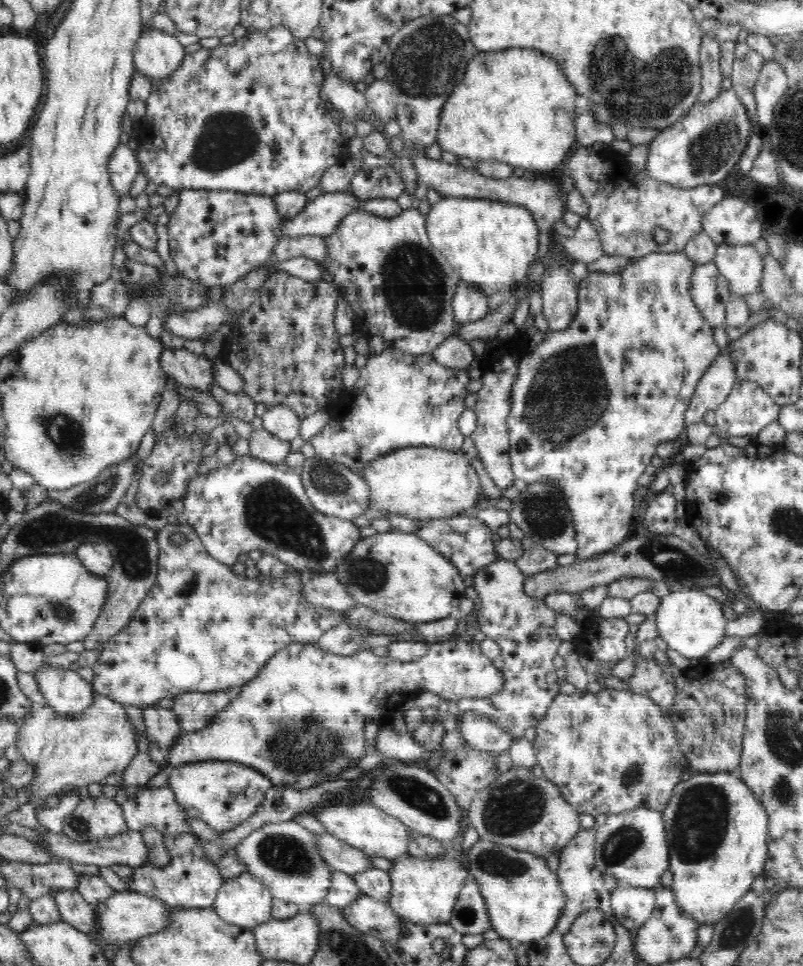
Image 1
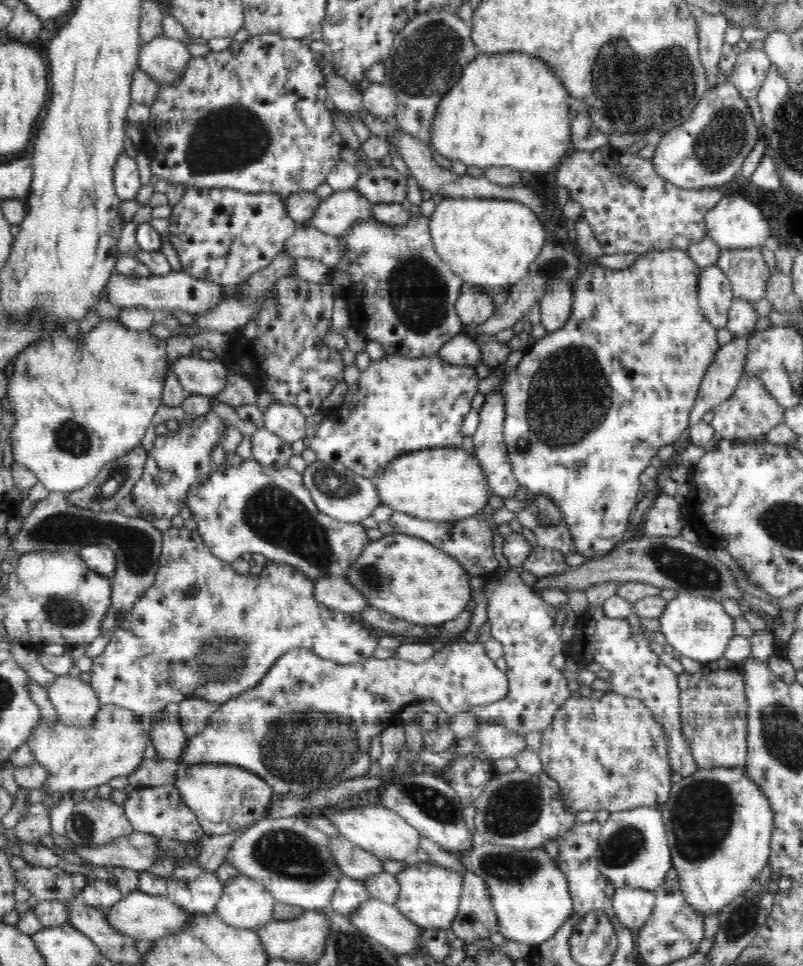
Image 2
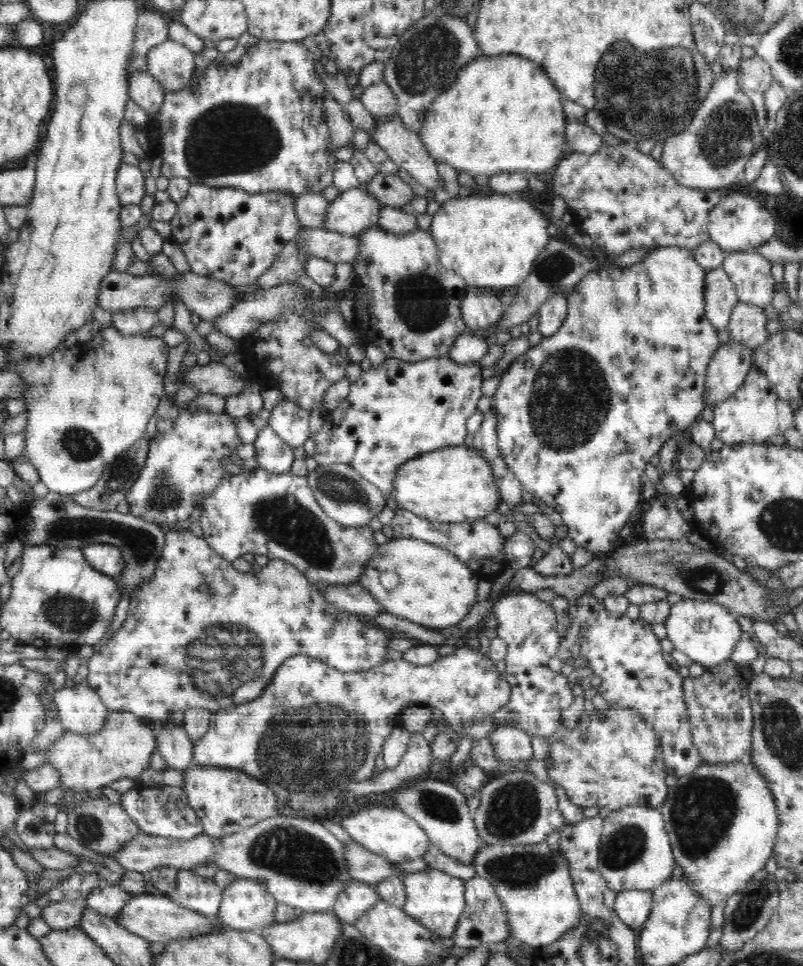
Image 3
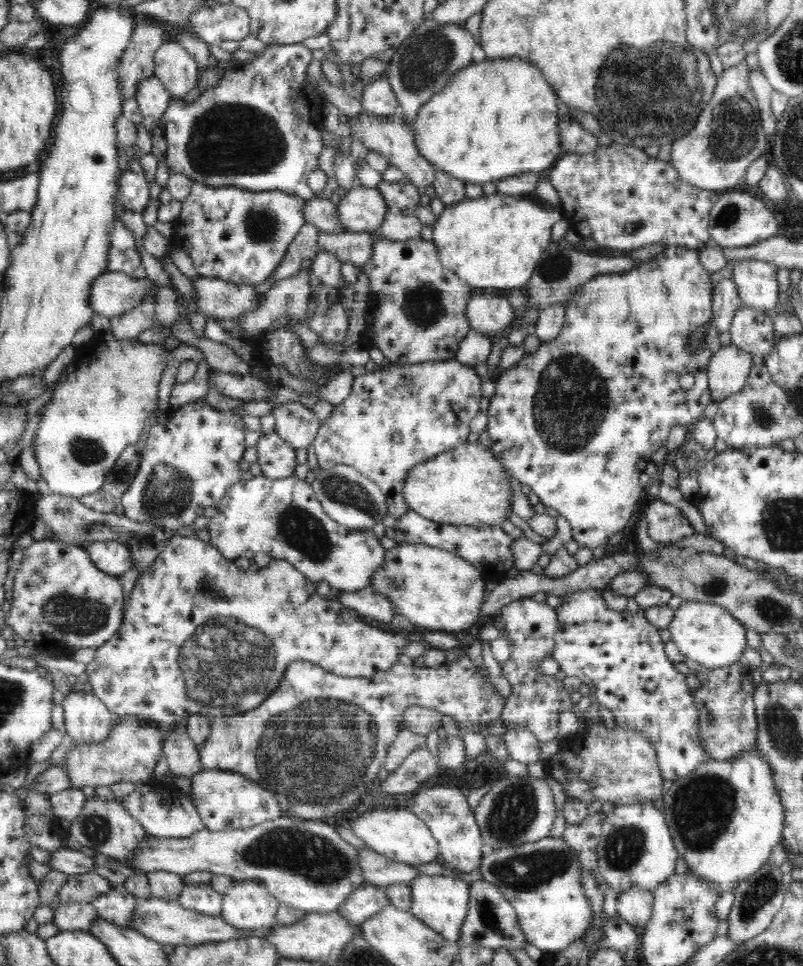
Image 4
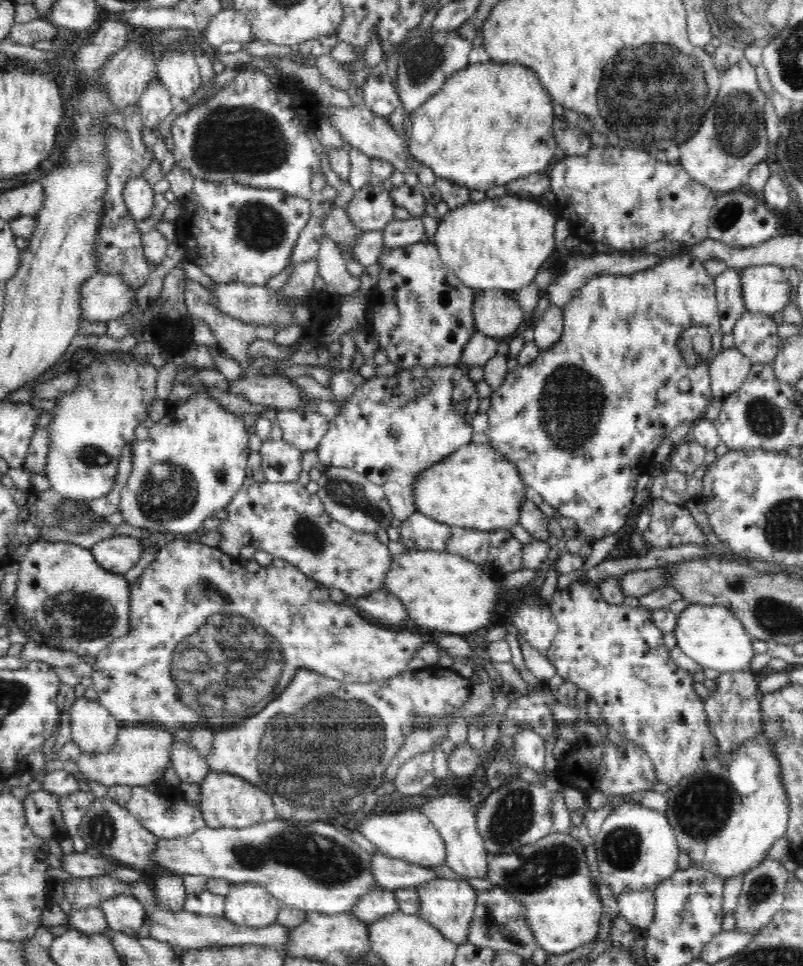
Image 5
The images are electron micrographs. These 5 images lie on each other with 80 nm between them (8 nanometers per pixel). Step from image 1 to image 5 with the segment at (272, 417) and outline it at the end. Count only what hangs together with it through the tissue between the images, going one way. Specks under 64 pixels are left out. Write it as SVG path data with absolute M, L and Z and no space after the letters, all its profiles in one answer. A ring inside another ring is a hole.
M316 409L276 410L276 418L283 439L296 448L309 452L318 446L330 422Z

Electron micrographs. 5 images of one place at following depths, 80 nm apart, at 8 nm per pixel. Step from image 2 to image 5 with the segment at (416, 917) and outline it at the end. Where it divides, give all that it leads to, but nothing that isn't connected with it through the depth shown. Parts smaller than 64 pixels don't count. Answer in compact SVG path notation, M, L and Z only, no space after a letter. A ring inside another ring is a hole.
M439 877L415 887L420 903L417 916L428 921L448 940L455 942L457 945L466 943L468 929L472 922L472 915L474 914L473 908L477 890L468 881Z

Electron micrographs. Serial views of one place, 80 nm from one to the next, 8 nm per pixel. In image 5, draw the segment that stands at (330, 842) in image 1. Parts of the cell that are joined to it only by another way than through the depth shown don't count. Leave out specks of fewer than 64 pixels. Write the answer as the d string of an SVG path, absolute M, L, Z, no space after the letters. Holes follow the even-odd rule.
M376 852L371 856L371 876L378 887L385 889L414 888L437 879L430 867L410 863L401 858L389 857Z

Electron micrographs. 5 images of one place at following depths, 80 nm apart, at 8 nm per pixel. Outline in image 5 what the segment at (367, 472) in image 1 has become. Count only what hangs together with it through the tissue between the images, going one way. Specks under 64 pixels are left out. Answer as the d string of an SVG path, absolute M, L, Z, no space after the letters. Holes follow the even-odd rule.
M472 442L462 445L450 456L430 466L429 469L423 470L419 476L414 495L416 509L422 515L447 526L478 531L510 530L512 526L520 522L522 502L530 498L530 494L524 489L524 482L520 479L516 467L507 458L504 458L501 452L494 450L487 443Z

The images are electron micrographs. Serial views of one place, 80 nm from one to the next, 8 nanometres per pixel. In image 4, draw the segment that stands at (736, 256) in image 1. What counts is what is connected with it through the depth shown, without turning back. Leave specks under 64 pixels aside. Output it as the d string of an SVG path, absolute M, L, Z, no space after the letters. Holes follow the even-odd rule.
M756 259L732 261L728 265L731 265L731 279L744 306L765 311L780 309L776 265Z

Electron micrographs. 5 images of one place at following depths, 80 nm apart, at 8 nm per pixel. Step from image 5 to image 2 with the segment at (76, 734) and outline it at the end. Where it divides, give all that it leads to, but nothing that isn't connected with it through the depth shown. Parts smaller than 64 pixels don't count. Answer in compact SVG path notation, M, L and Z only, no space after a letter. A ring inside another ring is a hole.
M76 672L56 675L47 690L60 721L68 726L91 725L100 708L96 691Z

